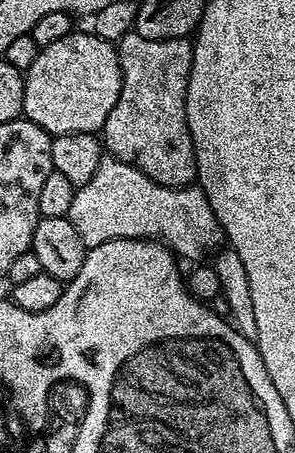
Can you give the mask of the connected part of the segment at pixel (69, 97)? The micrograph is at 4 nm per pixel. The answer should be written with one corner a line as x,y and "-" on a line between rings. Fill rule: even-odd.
72,31
56,43
39,48
32,67
24,71
25,120
36,123
54,137
65,133
97,134
106,125
116,99
120,99
122,72
118,50
111,42
100,39
93,31

